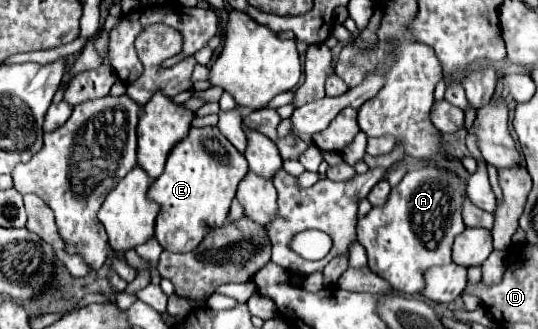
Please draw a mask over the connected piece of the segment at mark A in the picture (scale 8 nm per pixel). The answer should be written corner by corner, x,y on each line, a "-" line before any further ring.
416,167
390,191
384,207
372,207
370,213
358,219
356,233
366,249
368,267
386,279
390,287
404,295
420,295
426,287
424,273
434,265
450,263
452,241
464,231
460,217
462,187
454,175
434,171
434,167

